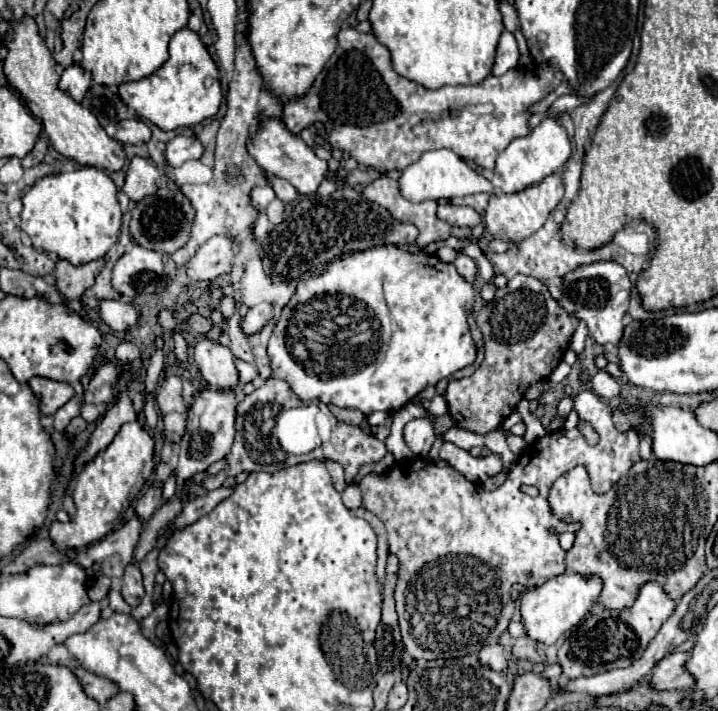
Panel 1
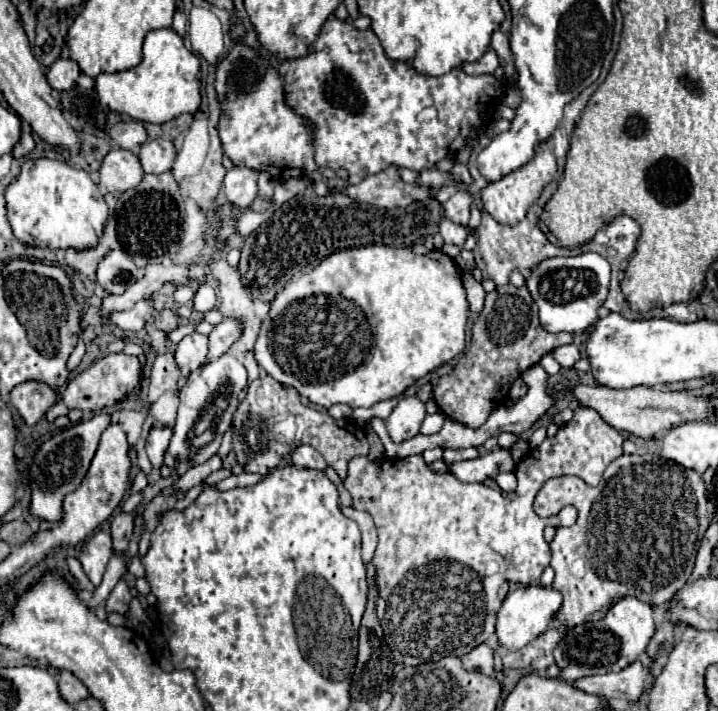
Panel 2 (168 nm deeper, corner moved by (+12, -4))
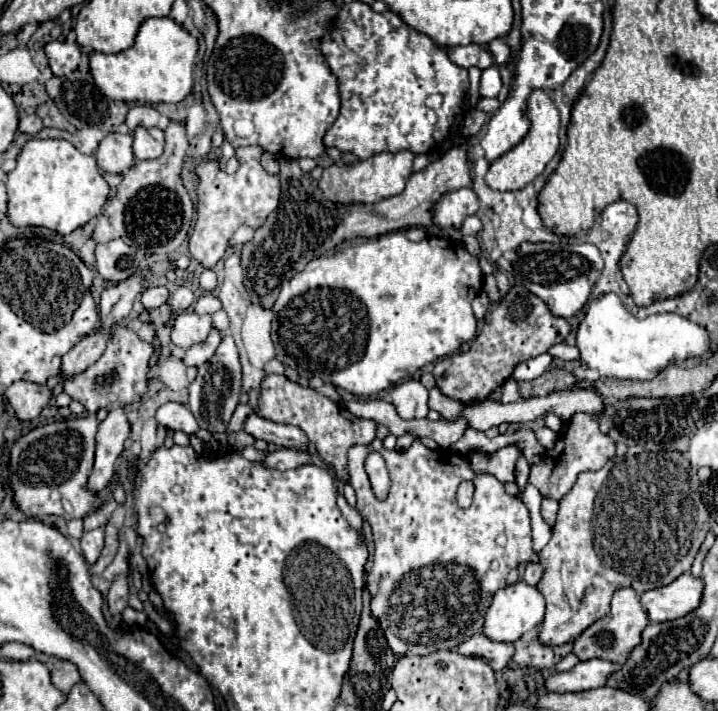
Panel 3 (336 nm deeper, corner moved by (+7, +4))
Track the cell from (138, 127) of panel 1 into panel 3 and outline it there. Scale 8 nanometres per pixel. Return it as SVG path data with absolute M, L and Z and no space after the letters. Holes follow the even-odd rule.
M133 106L133 108L127 112L125 124L127 124L129 132L133 132L133 130L139 128L139 126L153 128L153 126L159 124L159 120L161 120L161 114L159 114L153 106Z

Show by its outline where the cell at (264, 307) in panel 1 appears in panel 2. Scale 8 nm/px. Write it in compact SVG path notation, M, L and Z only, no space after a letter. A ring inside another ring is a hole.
M226 318L222 324L214 326L214 330L208 334L208 362L228 352L228 348L238 340L240 334L242 328L236 318Z

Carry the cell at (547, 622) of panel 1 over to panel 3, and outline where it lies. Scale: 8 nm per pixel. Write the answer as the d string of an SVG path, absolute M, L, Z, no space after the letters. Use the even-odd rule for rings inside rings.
M517 582L513 586L499 590L493 596L493 602L485 616L483 634L495 642L517 642L525 632L533 630L535 626L539 626L539 622L543 622L543 614L545 614L545 598L539 594L539 588L529 586L525 582Z

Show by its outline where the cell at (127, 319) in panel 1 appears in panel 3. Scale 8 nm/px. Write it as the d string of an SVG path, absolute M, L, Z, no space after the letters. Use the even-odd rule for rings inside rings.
M151 286L147 290L143 290L141 294L141 304L145 310L153 310L159 308L161 304L165 304L169 298L169 290L163 286Z

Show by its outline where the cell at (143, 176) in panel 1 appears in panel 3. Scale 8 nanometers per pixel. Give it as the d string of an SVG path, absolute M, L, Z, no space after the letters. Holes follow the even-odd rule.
M107 134L95 152L97 166L109 174L125 174L135 166L133 136L131 134Z

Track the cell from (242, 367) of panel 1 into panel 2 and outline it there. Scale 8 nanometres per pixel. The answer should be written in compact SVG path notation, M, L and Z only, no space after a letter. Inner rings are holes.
M228 352L222 354L218 360L204 364L200 370L196 370L196 374L190 374L186 386L180 390L180 408L168 452L178 460L190 458L190 466L206 462L210 456L214 456L220 448L226 428L232 422L238 394L244 386L246 368Z

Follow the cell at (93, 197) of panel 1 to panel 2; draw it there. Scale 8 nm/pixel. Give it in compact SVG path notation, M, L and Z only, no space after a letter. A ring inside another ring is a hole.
M28 158L22 164L18 178L6 190L6 206L8 222L20 242L50 250L96 246L108 218L104 196L90 174L50 158Z

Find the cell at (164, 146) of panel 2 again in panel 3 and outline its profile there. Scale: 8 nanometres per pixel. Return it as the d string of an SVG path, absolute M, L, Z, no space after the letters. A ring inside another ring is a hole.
M137 128L133 132L133 152L137 160L151 160L163 154L165 132L159 128Z

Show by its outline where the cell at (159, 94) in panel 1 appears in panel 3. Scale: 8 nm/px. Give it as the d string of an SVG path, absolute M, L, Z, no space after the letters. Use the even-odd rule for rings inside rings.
M149 18L141 24L133 48L119 54L91 52L91 74L97 88L113 100L159 104L181 102L193 90L193 66L199 42L173 18Z

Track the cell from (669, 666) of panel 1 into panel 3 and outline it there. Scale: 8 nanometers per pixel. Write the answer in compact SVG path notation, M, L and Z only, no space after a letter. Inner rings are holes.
M601 660L579 662L569 672L555 672L553 676L549 676L545 688L553 692L581 692L599 688L605 686L619 668L621 666L613 662L601 662Z

